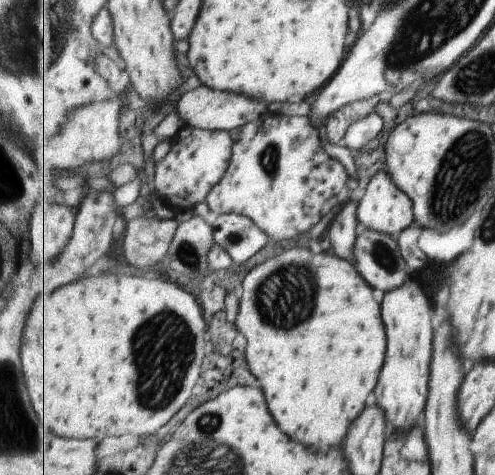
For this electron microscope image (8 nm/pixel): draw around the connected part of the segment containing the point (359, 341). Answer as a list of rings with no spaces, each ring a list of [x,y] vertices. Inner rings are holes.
[[[289,248],[283,254],[267,259],[260,265],[253,267],[245,276],[240,289],[240,311],[236,320],[236,327],[243,336],[247,338],[249,346],[246,346],[246,357],[251,372],[261,380],[263,390],[265,390],[266,399],[269,400],[269,408],[273,408],[273,416],[277,416],[277,422],[293,440],[301,440],[301,444],[309,444],[311,448],[317,448],[317,452],[327,452],[343,442],[343,438],[349,432],[351,422],[363,412],[367,406],[369,394],[375,390],[383,362],[385,362],[385,348],[387,348],[387,336],[385,336],[385,324],[383,324],[381,303],[375,300],[373,287],[365,280],[365,277],[359,272],[355,263],[351,264],[349,260],[340,257],[330,250],[321,251],[315,254],[311,248]]]

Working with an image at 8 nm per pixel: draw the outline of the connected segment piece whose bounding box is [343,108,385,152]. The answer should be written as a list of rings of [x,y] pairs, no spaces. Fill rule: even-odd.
[[[381,108],[353,123],[344,136],[343,144],[353,152],[365,148],[384,129],[383,113]]]

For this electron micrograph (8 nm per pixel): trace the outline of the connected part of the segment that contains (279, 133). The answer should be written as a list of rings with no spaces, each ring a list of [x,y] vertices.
[[[272,109],[259,120],[244,124],[230,133],[234,143],[229,168],[206,198],[213,217],[223,213],[248,216],[273,242],[295,238],[301,232],[308,237],[325,224],[323,216],[327,216],[339,204],[339,194],[346,192],[349,175],[339,160],[327,154],[319,129],[308,116],[281,115]]]

